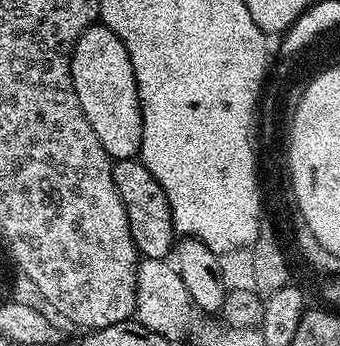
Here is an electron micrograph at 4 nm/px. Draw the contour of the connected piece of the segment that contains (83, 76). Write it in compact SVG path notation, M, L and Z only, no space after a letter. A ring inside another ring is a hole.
M101 25L84 29L70 58L70 72L76 97L80 97L80 109L84 109L88 125L100 137L100 145L104 145L111 160L135 158L142 150L142 106L124 41Z

